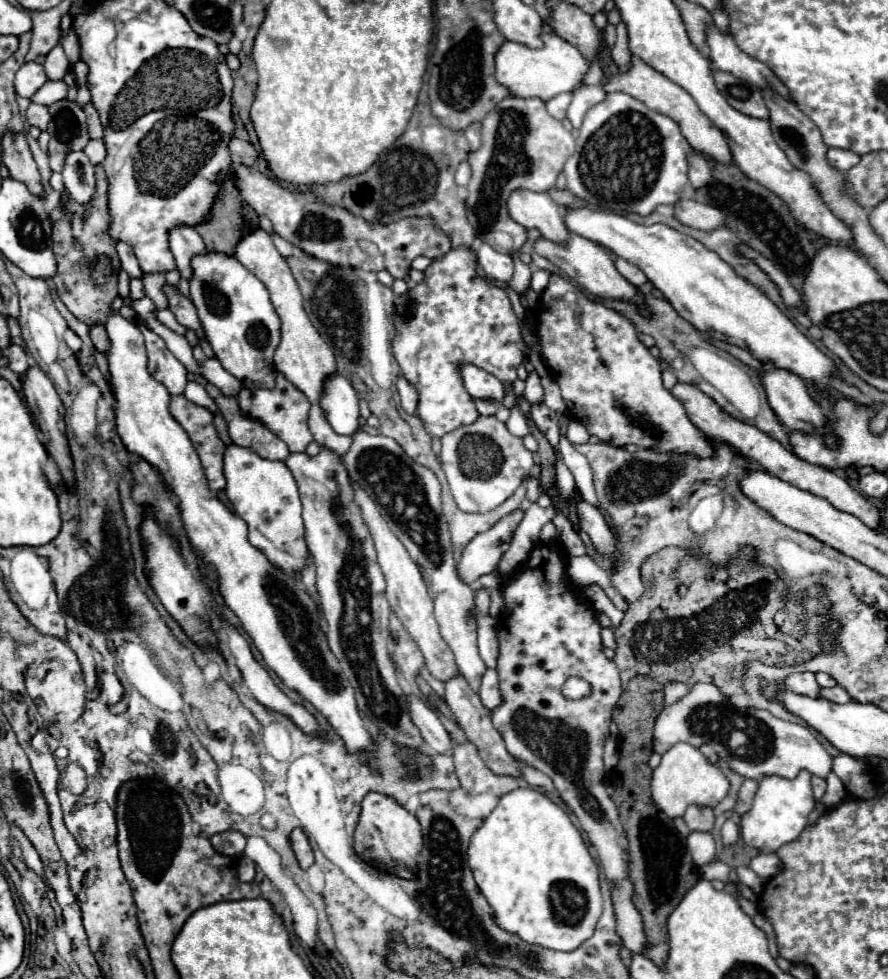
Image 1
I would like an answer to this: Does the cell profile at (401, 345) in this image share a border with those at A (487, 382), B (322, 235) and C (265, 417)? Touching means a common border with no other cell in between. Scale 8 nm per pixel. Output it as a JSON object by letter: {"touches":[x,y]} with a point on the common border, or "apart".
{"A":{"touches":[477,367]},"B":{"touches":[442,255]},"C":"apart"}

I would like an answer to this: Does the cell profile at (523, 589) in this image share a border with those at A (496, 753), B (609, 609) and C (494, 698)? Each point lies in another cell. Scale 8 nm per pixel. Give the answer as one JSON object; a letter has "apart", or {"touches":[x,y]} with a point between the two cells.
{"A":{"touches":[502,738]},"B":{"touches":[590,604]},"C":{"touches":[499,689]}}

